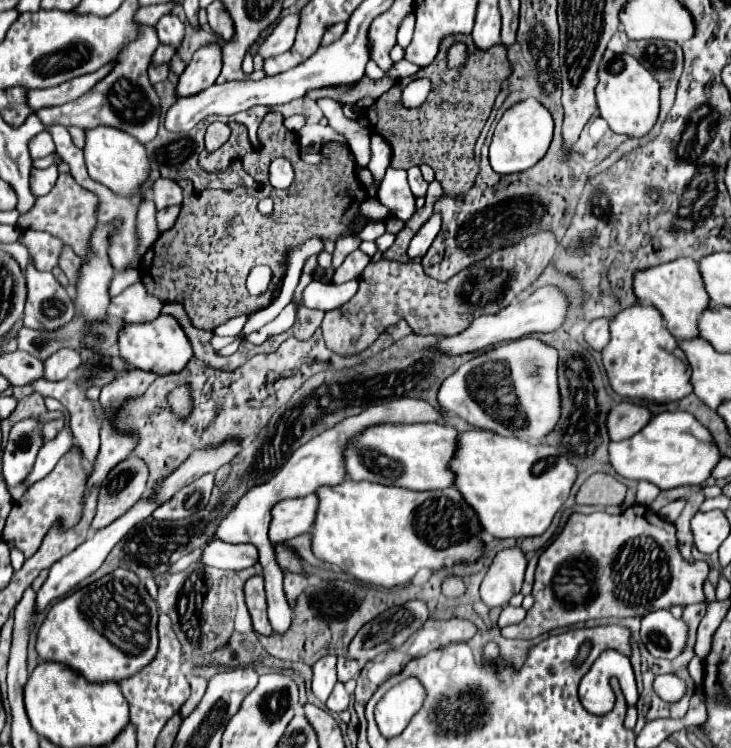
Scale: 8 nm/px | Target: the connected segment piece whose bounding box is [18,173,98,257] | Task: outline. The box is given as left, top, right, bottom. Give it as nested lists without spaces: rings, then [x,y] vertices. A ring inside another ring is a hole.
[[[60,173],[54,189],[48,195],[38,197],[34,209],[30,209],[30,213],[26,213],[26,217],[18,219],[18,229],[46,231],[46,233],[62,239],[64,243],[68,243],[78,253],[78,257],[82,257],[82,249],[86,249],[86,237],[90,235],[90,229],[94,229],[94,225],[96,225],[96,217],[94,217],[96,205],[98,205],[96,193],[78,185],[70,173]]]

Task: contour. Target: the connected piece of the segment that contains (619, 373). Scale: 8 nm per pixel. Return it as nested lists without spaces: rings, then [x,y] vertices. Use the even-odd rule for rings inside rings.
[[[634,305],[618,313],[610,323],[610,343],[602,349],[602,361],[612,383],[612,389],[630,399],[654,403],[672,403],[692,393],[692,369],[678,341],[668,333],[662,313],[650,305]]]

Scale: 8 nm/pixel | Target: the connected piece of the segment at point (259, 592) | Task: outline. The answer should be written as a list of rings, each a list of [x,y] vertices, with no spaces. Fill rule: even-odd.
[[[252,575],[246,585],[244,585],[244,597],[246,603],[250,603],[250,617],[252,617],[252,625],[254,631],[258,635],[270,635],[272,627],[266,615],[268,609],[268,601],[266,601],[266,591],[264,591],[264,575]]]

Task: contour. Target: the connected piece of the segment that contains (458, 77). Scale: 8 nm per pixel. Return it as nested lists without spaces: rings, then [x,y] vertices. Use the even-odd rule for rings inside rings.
[[[452,35],[444,37],[434,63],[418,71],[418,73],[428,73],[428,79],[432,79],[432,91],[418,109],[406,109],[400,105],[400,93],[408,83],[406,79],[402,79],[394,83],[390,91],[378,97],[374,105],[364,109],[362,113],[370,121],[370,129],[382,135],[390,143],[392,147],[390,167],[410,169],[412,165],[426,163],[434,169],[436,179],[442,183],[444,191],[452,197],[458,197],[474,187],[474,181],[478,177],[478,165],[474,161],[474,145],[502,89],[502,81],[506,81],[512,75],[512,65],[508,61],[504,45],[494,45],[482,51],[472,41],[468,63],[460,71],[448,69],[446,53],[452,41],[454,41]]]

